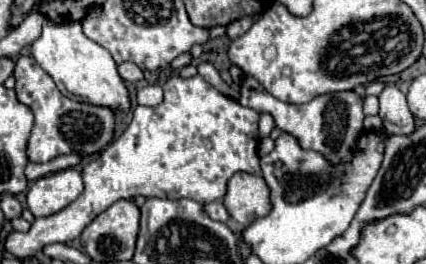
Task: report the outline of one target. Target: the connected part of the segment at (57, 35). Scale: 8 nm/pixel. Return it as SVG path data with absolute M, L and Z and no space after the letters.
M45 18L41 36L31 44L31 54L37 60L37 64L55 80L57 88L65 96L73 96L79 102L87 102L87 104L109 106L113 110L129 108L127 88L117 72L115 60L103 46L99 46L97 42L89 40L83 34L81 22L57 24Z

